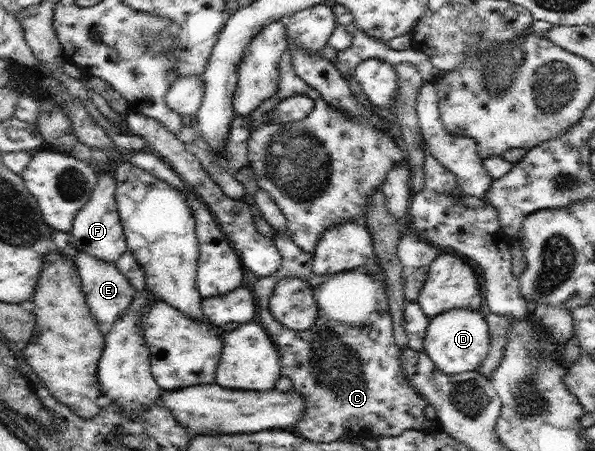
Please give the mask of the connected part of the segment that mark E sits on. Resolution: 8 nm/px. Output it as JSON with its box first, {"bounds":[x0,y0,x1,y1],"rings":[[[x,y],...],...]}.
{"bounds":[74,251,136,332],"rings":[[[80,251],[74,257],[74,261],[79,271],[79,277],[83,285],[83,291],[91,313],[95,316],[97,324],[105,332],[121,318],[121,314],[125,314],[125,310],[129,309],[129,304],[133,302],[136,290],[129,283],[127,276],[121,273],[115,262],[107,262],[101,260],[85,251]]]}

